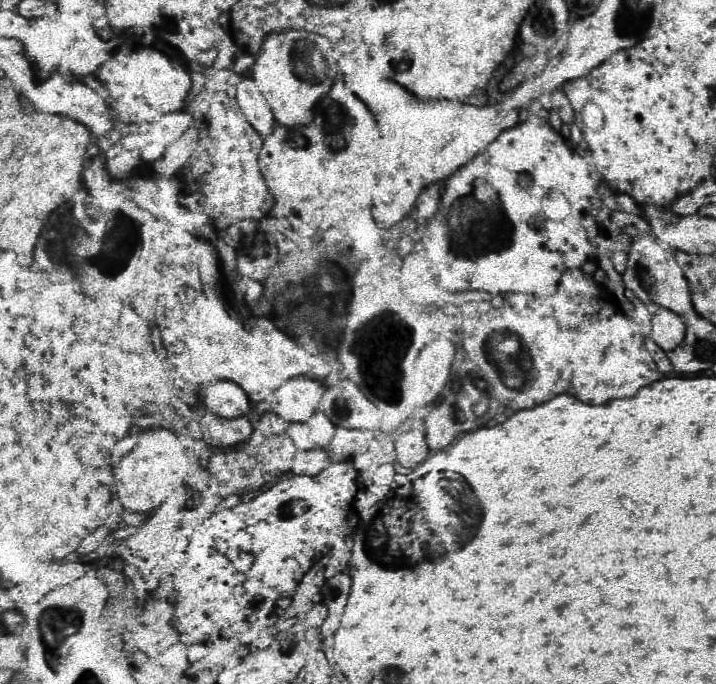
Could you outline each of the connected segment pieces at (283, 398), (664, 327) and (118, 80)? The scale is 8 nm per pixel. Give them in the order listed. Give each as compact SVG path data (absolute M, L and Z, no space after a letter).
M291 378L273 394L271 412L287 422L307 422L317 410L325 388L309 378Z
M659 308L653 316L653 340L665 350L673 350L675 346L679 346L685 338L687 332L687 324L683 322L683 318L679 318L679 314Z
M151 46L137 50L119 50L103 66L99 66L95 78L109 90L119 120L135 124L149 122L159 114L181 110L183 100L191 88L187 68Z

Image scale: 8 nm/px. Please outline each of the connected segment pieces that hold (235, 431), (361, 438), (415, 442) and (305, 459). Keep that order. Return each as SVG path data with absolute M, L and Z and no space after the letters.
M205 412L201 416L201 424L203 424L203 438L213 448L225 448L225 446L241 444L251 434L251 424L245 416L225 420L225 418L219 418L211 412Z
M337 428L335 438L327 446L327 456L331 458L331 462L351 460L363 452L367 452L367 436L363 430Z
M413 430L399 434L395 440L395 454L397 454L397 462L405 468L415 468L417 464L421 464L429 456L423 434Z
M309 450L309 452L297 452L293 458L291 472L293 474L305 474L305 476L315 476L319 474L325 466L329 464L327 456L323 450Z

